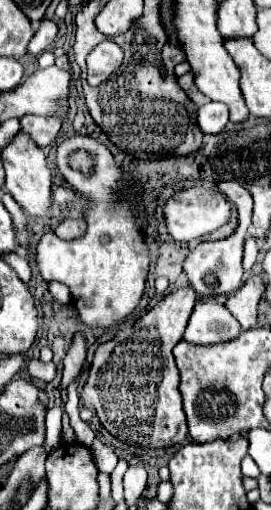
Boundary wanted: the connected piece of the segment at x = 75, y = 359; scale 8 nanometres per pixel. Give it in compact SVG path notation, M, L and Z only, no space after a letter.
M77 335L73 345L71 345L71 349L67 351L67 355L63 359L63 379L61 379L61 399L63 399L63 405L67 403L67 387L73 381L77 381L83 363L85 363L85 339L81 335Z

